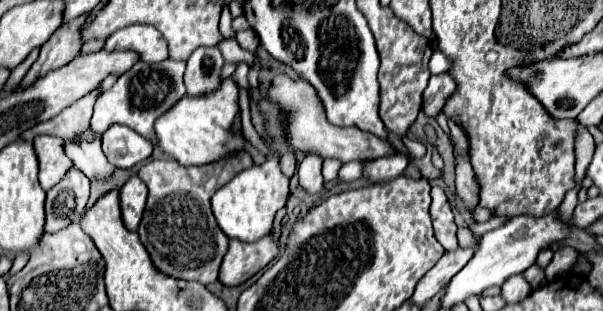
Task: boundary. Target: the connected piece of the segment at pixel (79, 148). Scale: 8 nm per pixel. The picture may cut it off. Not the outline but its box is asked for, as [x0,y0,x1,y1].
[64,140,114,180]

